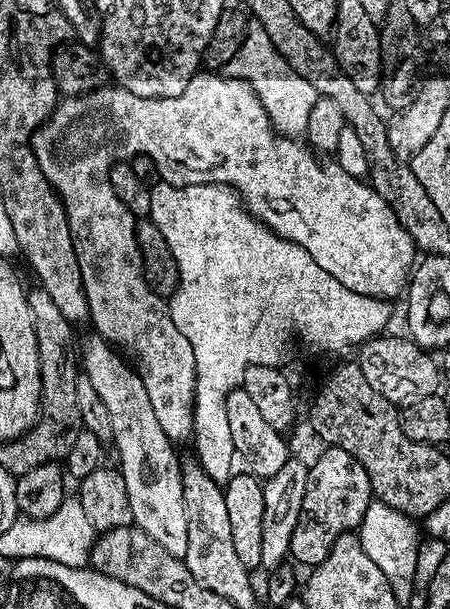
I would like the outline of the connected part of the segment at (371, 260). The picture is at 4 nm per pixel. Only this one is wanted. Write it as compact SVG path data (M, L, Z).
M201 70L188 83L186 90L182 90L182 94L178 94L174 98L138 98L138 94L130 94L130 90L125 88L105 86L96 88L93 92L87 92L81 96L70 96L61 99L59 102L61 104L57 108L55 105L49 111L47 120L32 135L32 149L36 155L38 166L42 166L42 174L46 174L50 186L60 195L60 199L64 202L66 218L70 222L70 234L72 235L74 250L76 251L76 258L80 267L82 282L84 283L90 324L96 327L93 329L103 336L113 348L119 350L127 357L132 367L135 368L138 375L142 378L142 386L146 386L146 394L150 397L150 407L154 410L154 418L158 418L158 426L162 426L162 434L166 434L168 440L173 442L184 440L184 442L188 442L192 438L194 428L194 414L192 411L194 410L194 394L196 393L194 350L190 350L190 342L186 342L186 334L182 334L182 330L178 330L178 326L174 326L172 316L168 312L167 303L161 296L154 294L154 290L150 290L150 286L146 286L144 269L140 266L140 251L137 250L135 243L120 244L120 220L116 217L118 201L114 190L110 186L110 178L108 177L110 170L117 162L128 162L133 156L144 153L157 163L157 168L165 184L177 184L178 186L190 186L191 184L230 185L238 193L244 207L247 208L251 216L255 216L260 223L265 224L271 232L278 234L283 240L294 242L297 248L306 250L306 254L310 254L310 258L314 258L314 262L318 262L318 266L322 266L322 270L326 270L326 274L338 278L338 282L342 282L342 286L346 286L346 290L354 290L354 294L371 296L374 300L391 301L393 299L392 296L398 295L399 292L401 295L407 289L413 267L418 260L418 249L415 242L410 238L410 234L406 234L402 222L398 222L396 211L389 206L386 198L382 198L382 194L375 192L371 183L346 174L346 170L342 170L340 164L335 162L323 164L320 161L323 159L307 143L291 136L280 135L270 122L270 118L258 98L258 94L245 80L227 74L217 74L212 70Z

